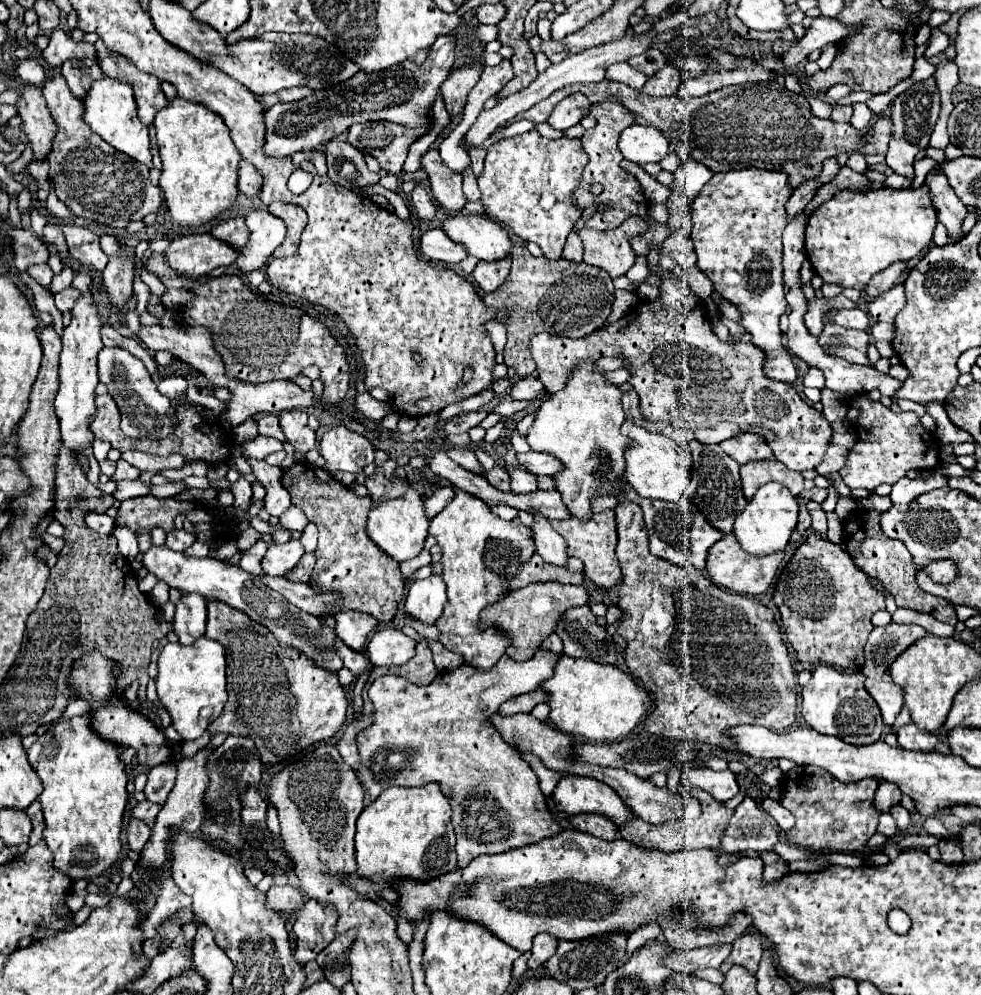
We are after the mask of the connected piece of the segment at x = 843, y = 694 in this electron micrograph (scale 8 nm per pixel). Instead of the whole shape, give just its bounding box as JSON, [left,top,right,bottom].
[802,666,884,746]

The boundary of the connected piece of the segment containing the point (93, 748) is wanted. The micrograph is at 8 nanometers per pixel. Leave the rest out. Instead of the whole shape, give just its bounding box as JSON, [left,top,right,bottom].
[28,714,124,882]

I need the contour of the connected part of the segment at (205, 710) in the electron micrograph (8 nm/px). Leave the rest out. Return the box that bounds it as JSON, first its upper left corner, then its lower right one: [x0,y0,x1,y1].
[158,638,226,740]

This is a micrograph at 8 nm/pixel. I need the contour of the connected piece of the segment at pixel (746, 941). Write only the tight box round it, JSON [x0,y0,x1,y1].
[720,930,762,974]

